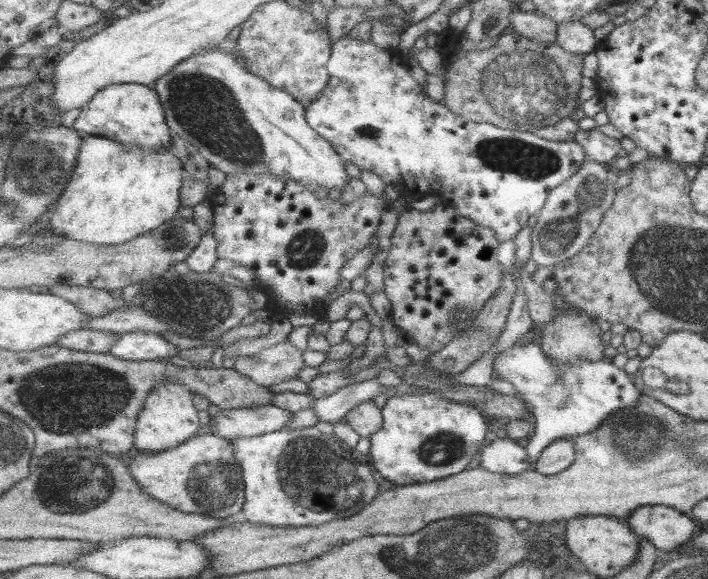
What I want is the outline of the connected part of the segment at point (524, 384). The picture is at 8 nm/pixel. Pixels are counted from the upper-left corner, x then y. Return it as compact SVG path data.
M522 337L514 346L503 350L494 361L494 370L500 379L514 384L518 395L528 402L536 416L537 430L527 445L533 462L530 471L537 470L537 464L540 457L543 456L544 449L547 449L552 443L564 438L577 439L583 434L594 432L596 428L606 422L608 417L615 416L621 410L630 409L638 404L641 394L629 374L617 368L610 359L596 362L582 359L578 363L560 365L546 353L539 339L533 339L533 342L530 343Z

